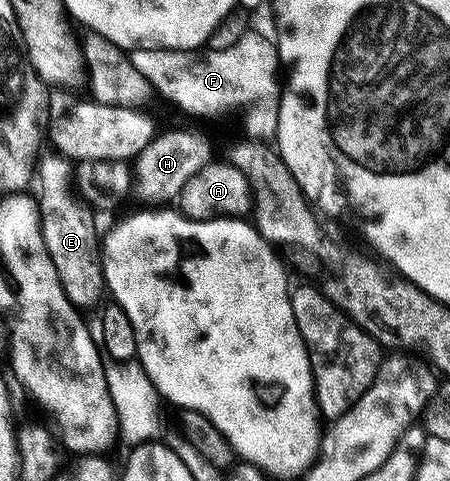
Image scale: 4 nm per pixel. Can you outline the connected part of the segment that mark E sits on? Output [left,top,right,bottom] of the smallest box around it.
[36,154,106,310]

